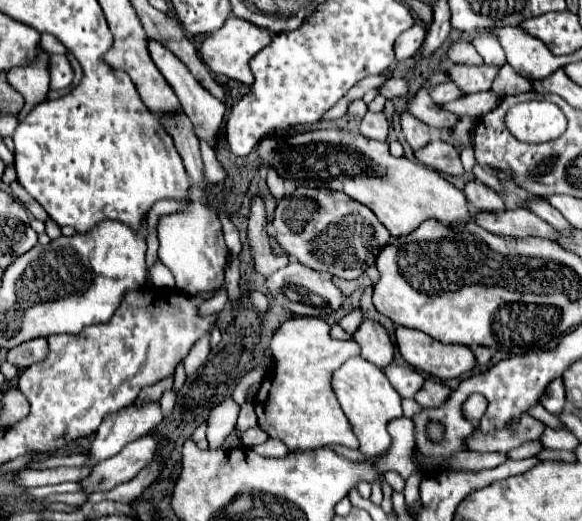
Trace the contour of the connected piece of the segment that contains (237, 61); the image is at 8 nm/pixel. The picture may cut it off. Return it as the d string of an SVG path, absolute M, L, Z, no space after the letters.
M229 16L225 20L225 24L217 32L207 36L207 40L201 46L201 58L203 58L203 62L209 66L209 70L213 74L225 74L227 78L233 78L233 80L239 80L241 84L251 86L253 84L253 72L249 68L249 62L269 42L271 42L271 34L267 30L255 28L253 24L247 24L245 20Z

